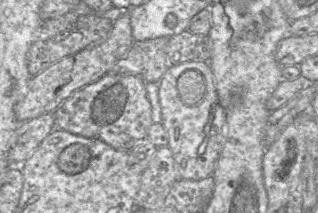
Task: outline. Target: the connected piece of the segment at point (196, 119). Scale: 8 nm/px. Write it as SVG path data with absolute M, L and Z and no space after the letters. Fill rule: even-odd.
M188 61L178 65L172 65L163 74L158 83L159 102L162 114L161 124L168 134L168 147L172 151L179 179L202 180L212 176L226 139L226 112L219 103L215 78L209 63L206 61ZM189 70L200 72L206 86L204 98L195 106L185 105L177 89L178 78ZM208 119L211 123L211 128L210 132L207 132L206 135L204 126ZM205 139L208 139L206 151L202 155L198 155L198 148Z

